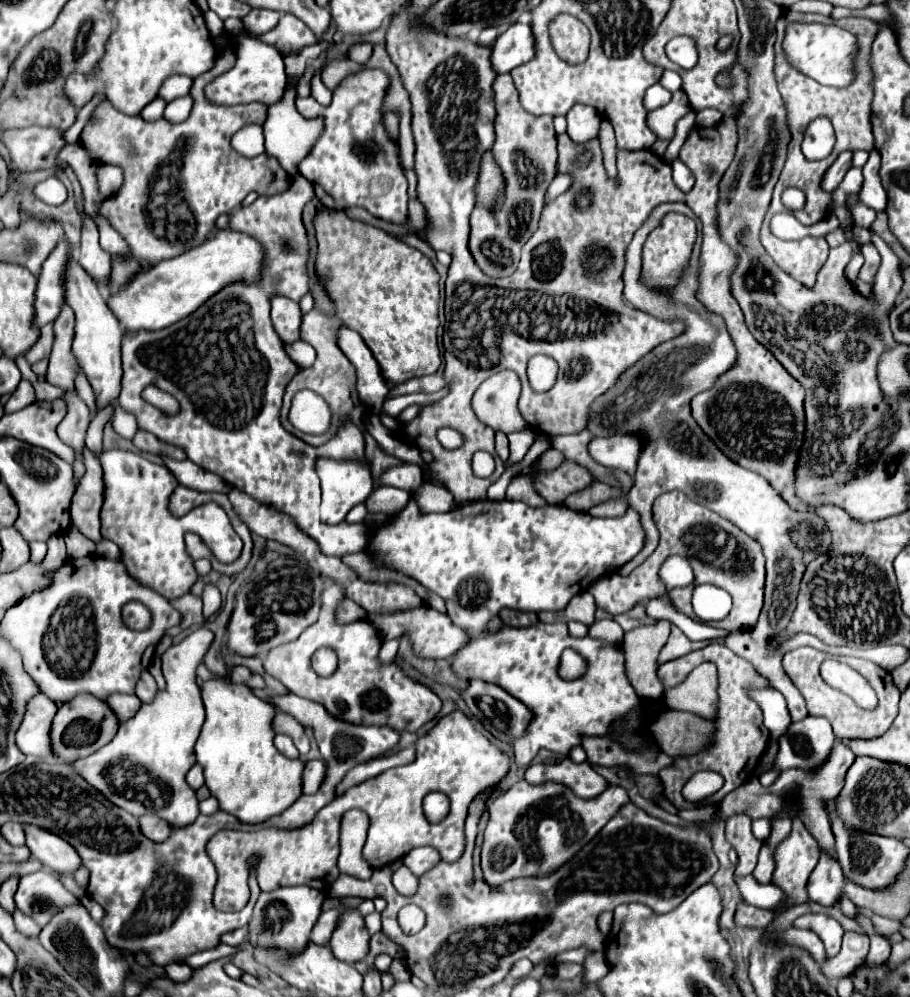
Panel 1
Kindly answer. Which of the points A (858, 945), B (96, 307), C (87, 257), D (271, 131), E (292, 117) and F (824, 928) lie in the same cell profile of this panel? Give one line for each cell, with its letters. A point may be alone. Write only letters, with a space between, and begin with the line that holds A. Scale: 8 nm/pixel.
A
B
C
D E
F

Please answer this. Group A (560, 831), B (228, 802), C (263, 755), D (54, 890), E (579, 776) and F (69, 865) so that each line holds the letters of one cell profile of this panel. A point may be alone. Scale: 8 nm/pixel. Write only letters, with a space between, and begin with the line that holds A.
A
B C
D
E
F

